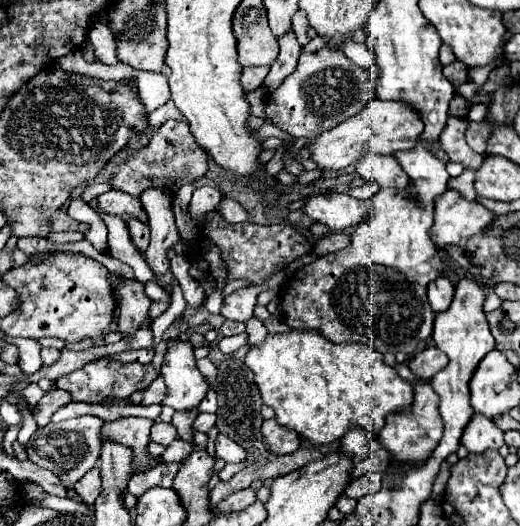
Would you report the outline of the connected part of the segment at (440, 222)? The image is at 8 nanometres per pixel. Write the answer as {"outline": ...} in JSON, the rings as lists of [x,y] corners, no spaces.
{"outline":[[[447,190],[443,192],[443,196],[435,200],[435,220],[431,226],[431,240],[439,250],[445,250],[451,244],[459,244],[461,238],[469,238],[481,232],[493,220],[495,216],[481,202],[469,202],[463,196],[459,196],[457,190]]]}

